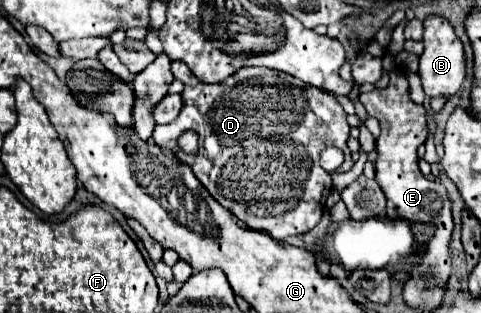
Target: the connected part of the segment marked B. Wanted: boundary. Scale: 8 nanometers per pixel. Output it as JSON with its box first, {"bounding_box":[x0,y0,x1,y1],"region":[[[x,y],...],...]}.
{"bounding_box":[419,16,465,98],"region":[[[429,16],[423,22],[423,26],[425,26],[425,36],[423,36],[425,50],[421,54],[421,64],[419,64],[419,78],[423,82],[423,92],[429,98],[435,98],[435,96],[451,98],[451,96],[457,94],[457,90],[461,88],[461,82],[465,78],[463,44],[457,38],[451,24],[441,16]]]}

